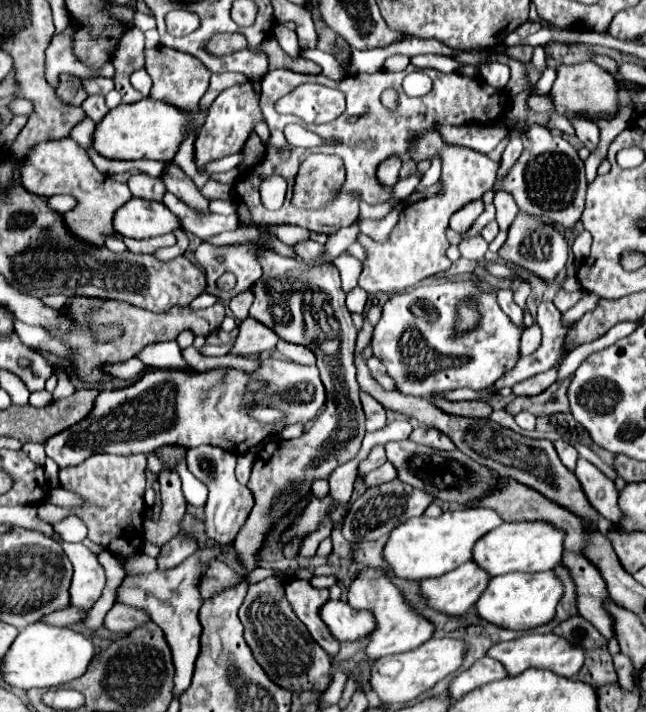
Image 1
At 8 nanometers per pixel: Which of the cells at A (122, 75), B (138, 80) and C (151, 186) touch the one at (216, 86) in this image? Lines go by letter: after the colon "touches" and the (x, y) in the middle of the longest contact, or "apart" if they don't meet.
A: apart
B: apart
C: apart

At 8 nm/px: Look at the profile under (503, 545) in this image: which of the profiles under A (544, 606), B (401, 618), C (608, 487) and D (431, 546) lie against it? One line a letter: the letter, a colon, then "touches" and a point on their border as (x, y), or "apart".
A: touches (522, 571)
B: apart
C: apart
D: touches (484, 536)

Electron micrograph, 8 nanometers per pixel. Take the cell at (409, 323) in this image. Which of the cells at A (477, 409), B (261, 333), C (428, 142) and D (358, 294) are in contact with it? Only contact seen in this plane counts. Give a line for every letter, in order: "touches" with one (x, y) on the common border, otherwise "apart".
A: touches (435, 392)
B: apart
C: touches (412, 286)
D: apart

